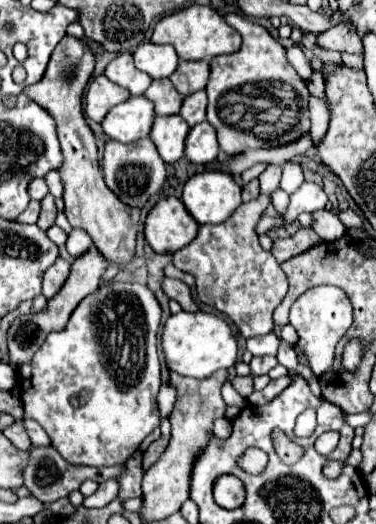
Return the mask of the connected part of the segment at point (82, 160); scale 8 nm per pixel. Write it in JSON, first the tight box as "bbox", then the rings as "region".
{"bbox":[25,34,139,266],"region":[[[65,34],[57,44],[57,48],[53,50],[43,80],[25,88],[25,92],[39,106],[47,108],[47,112],[51,112],[51,116],[57,120],[57,136],[65,158],[63,166],[59,168],[59,174],[63,176],[63,186],[65,186],[63,198],[65,198],[67,220],[71,222],[73,228],[81,228],[91,236],[95,248],[101,252],[101,256],[107,262],[125,266],[135,256],[139,210],[127,208],[127,204],[115,198],[115,194],[103,182],[95,134],[87,126],[81,110],[81,96],[93,74],[93,68],[95,68],[95,56],[91,48],[83,40]]]}

